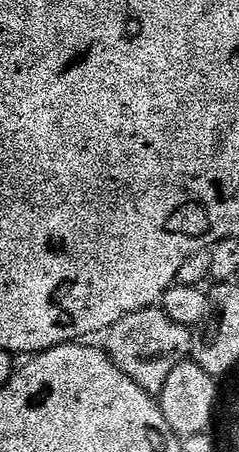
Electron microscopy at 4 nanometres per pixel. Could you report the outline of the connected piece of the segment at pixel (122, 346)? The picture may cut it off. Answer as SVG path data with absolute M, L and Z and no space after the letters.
M147 308L125 314L105 335L104 349L114 363L151 396L161 395L172 368L187 361L192 350L191 327L176 324L161 308Z

